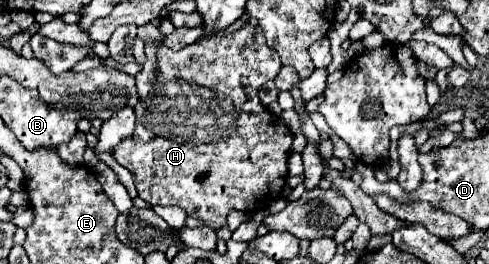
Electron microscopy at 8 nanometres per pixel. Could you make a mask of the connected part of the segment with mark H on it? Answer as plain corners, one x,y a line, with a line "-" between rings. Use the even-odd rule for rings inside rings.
247,23
233,33
203,37
179,51
163,45
157,51
157,59
157,83
149,91
147,101
139,101
135,107
135,133
131,139
123,139
113,151
113,159
133,173
139,197
153,207
179,205
191,217
203,219
211,229
223,227
231,209
259,211
281,197
288,177
293,133
259,99
263,83
275,79
283,65
279,55
267,47
263,31

